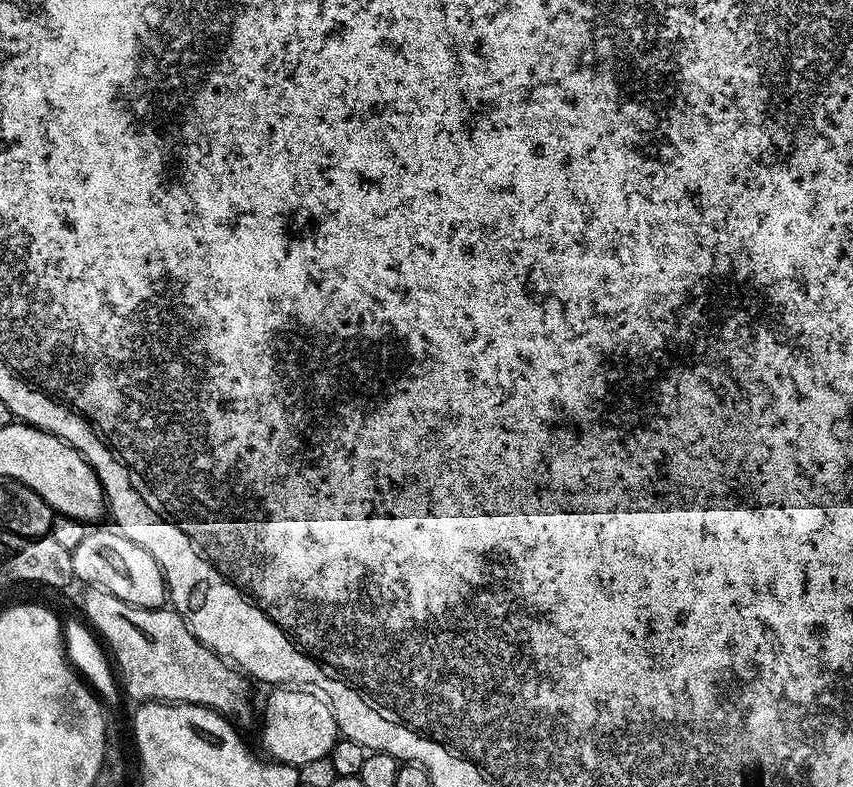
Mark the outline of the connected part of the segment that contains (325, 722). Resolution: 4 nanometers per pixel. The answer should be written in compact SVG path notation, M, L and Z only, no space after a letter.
M280 686L268 696L264 704L264 725L260 728L260 744L265 748L267 755L273 761L282 764L299 766L306 762L314 762L314 758L322 758L329 755L338 739L336 716L332 708L324 700L320 699L312 690L301 690L296 686Z

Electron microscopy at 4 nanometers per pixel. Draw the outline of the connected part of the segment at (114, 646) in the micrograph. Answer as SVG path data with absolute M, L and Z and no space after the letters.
M94 587L85 592L87 623L106 645L123 695L125 692L135 702L201 704L229 718L247 714L249 681L233 665L199 644L175 610L168 606L139 608Z

